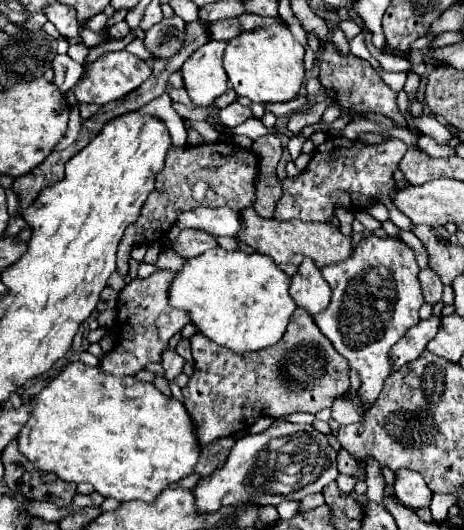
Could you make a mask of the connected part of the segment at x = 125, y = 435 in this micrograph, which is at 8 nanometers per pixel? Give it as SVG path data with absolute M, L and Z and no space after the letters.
M77 360L77 362L71 362L37 396L33 396L33 400L35 400L35 408L31 412L31 420L27 422L27 426L17 436L19 450L35 464L35 468L39 468L43 472L55 472L65 482L75 482L75 484L77 482L89 482L105 498L115 498L119 502L129 502L129 500L153 502L165 488L169 488L171 484L175 484L175 482L187 478L189 474L193 474L193 470L195 470L195 466L199 462L201 444L199 444L199 438L195 436L195 422L191 420L191 416L187 416L187 410L183 408L183 404L177 398L165 396L151 382L141 382L141 380L135 380L133 376L111 376L111 374L105 374L101 370L101 366L87 366L81 360Z

